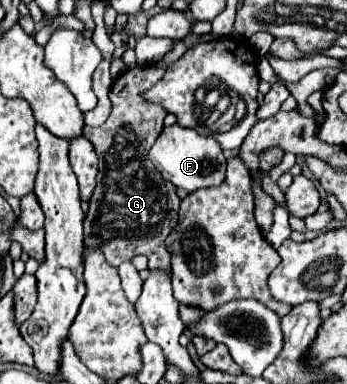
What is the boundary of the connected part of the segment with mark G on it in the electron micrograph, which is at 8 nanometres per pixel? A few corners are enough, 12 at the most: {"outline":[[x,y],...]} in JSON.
{"outline":[[166,67],[114,79],[112,113],[84,127],[100,171],[84,245],[112,267],[170,271],[180,197],[150,163]]}

